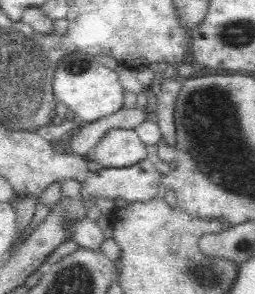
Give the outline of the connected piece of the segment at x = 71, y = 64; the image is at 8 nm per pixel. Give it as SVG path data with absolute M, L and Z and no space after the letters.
M72 51L60 57L55 67L52 81L53 96L57 102L68 107L70 115L77 115L84 123L92 123L123 108L124 89L118 76L116 72L104 67L97 60L97 56Z

